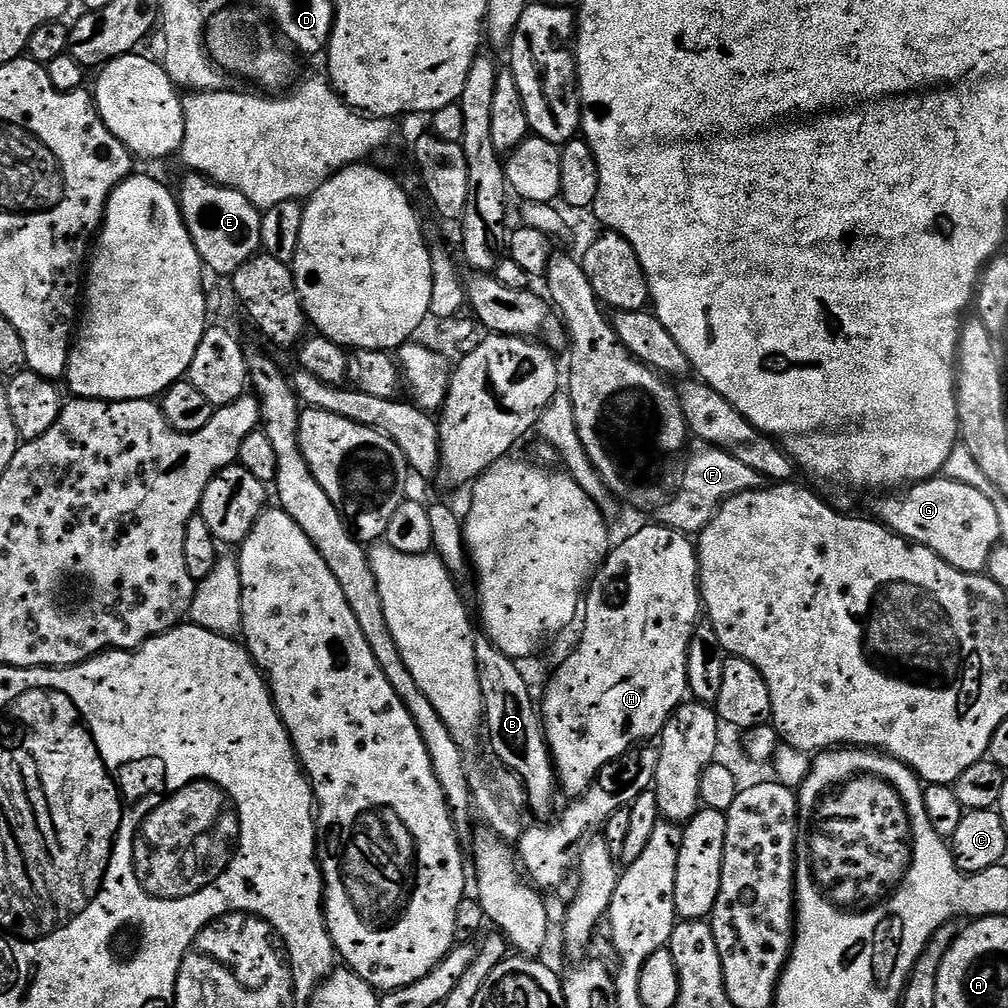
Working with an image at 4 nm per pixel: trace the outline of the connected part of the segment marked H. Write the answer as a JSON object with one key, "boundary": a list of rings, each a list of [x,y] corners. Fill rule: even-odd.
{"boundary":[[[653,522],[653,524],[648,524],[645,528],[640,528],[637,532],[632,532],[629,534],[628,537],[625,538],[624,541],[621,542],[620,545],[613,547],[611,551],[609,551],[607,560],[604,561],[602,567],[597,571],[594,577],[594,584],[597,584],[600,588],[628,588],[624,592],[624,597],[621,598],[620,604],[611,604],[608,601],[608,596],[606,593],[603,592],[602,589],[593,587],[591,591],[587,593],[586,599],[583,601],[582,604],[582,624],[584,620],[584,633],[580,636],[580,645],[577,646],[576,649],[573,650],[572,653],[569,654],[568,657],[565,658],[564,661],[560,664],[560,669],[557,670],[556,673],[552,676],[552,681],[548,684],[548,689],[544,692],[544,700],[542,696],[542,719],[544,722],[544,736],[548,739],[548,748],[552,751],[552,763],[556,765],[556,775],[558,777],[558,784],[561,789],[564,788],[566,791],[569,792],[572,798],[577,798],[583,795],[584,791],[586,791],[593,782],[596,781],[596,776],[601,770],[606,767],[610,762],[614,762],[618,759],[619,756],[625,756],[626,753],[632,751],[633,748],[643,745],[645,742],[651,741],[648,740],[651,738],[659,737],[660,733],[663,732],[664,727],[666,726],[666,722],[671,718],[673,712],[676,711],[677,708],[680,707],[681,704],[685,703],[686,697],[689,695],[688,690],[688,675],[686,674],[686,662],[688,661],[688,651],[690,650],[690,638],[694,634],[694,630],[696,629],[698,621],[701,619],[702,616],[702,601],[700,599],[700,561],[698,559],[698,548],[695,543],[692,544],[687,535],[685,533],[679,532],[678,530],[674,530],[673,528],[668,528],[666,525]]]}

